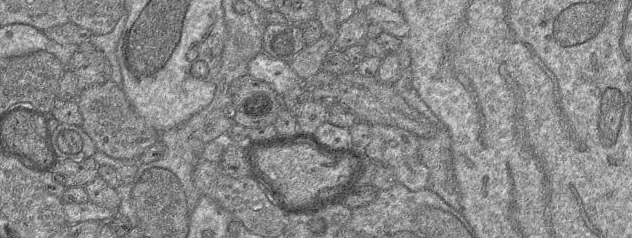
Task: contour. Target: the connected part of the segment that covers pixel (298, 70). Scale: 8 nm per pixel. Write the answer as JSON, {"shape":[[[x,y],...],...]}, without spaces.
{"shape":[[[323,35],[316,42],[306,45],[289,63],[290,67],[301,80],[307,80],[322,70],[324,58],[333,48],[335,43]]]}

